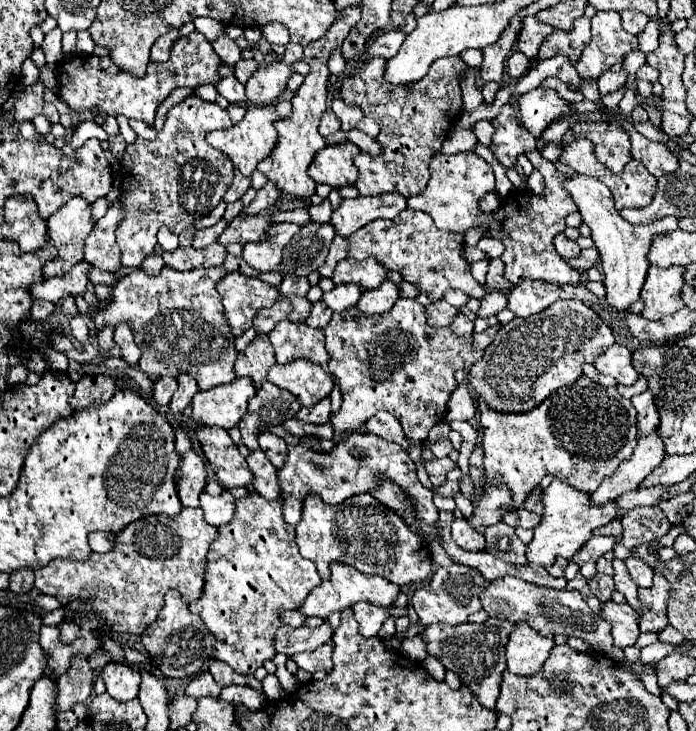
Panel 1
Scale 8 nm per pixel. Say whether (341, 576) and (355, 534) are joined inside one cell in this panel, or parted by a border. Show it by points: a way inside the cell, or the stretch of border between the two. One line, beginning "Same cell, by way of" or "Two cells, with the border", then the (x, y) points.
Two cells, with the border (323, 580), (328, 580), (331, 577), (330, 565), (333, 562), (345, 563), (355, 567), (362, 573), (383, 577)

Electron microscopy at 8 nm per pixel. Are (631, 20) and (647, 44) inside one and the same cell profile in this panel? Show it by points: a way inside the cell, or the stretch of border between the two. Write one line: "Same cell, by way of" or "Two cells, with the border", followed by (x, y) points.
Two cells, with the border (637, 36), (640, 33), (642, 33), (642, 31), (644, 31), (646, 25), (649, 23), (649, 18)

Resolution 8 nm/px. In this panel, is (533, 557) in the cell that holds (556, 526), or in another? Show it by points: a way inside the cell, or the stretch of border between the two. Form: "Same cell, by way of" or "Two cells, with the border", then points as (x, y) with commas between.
Same cell, by way of (541, 536)

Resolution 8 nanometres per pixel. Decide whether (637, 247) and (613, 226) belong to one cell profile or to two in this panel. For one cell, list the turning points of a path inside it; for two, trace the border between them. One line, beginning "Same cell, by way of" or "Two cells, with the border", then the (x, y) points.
Same cell, by way of (624, 247)

